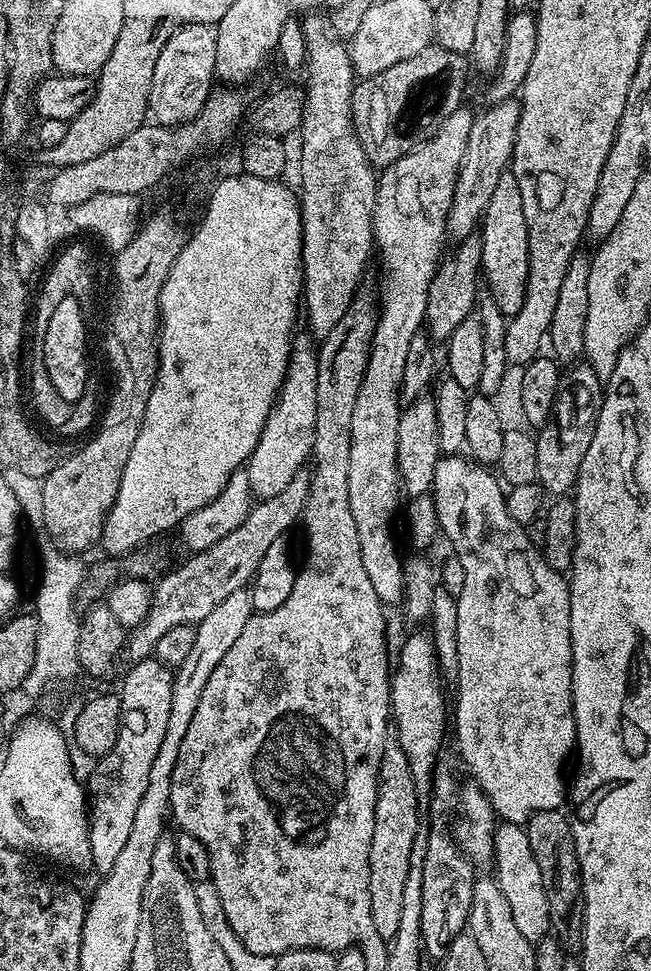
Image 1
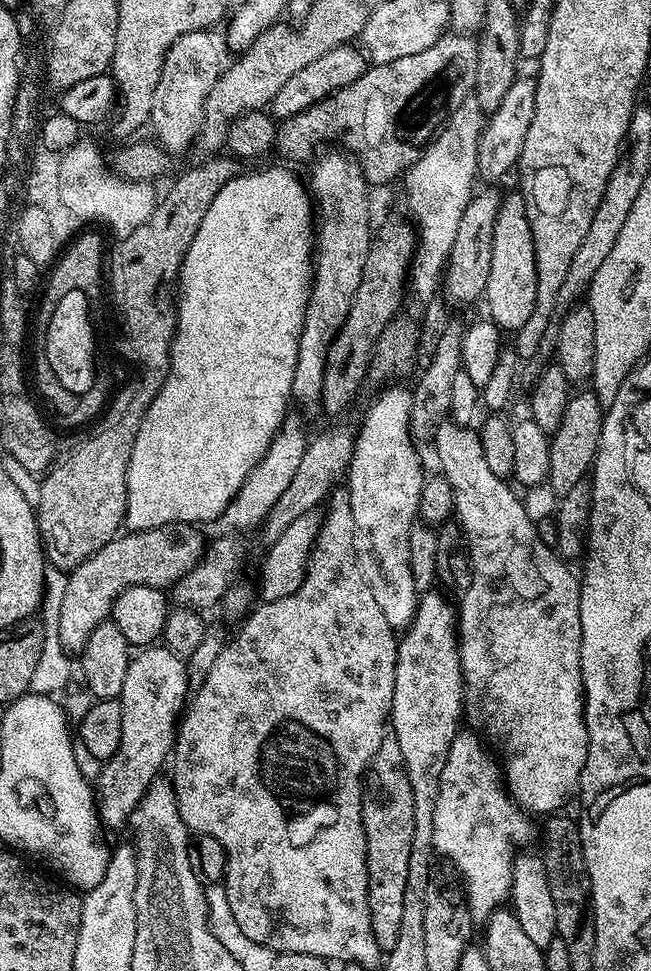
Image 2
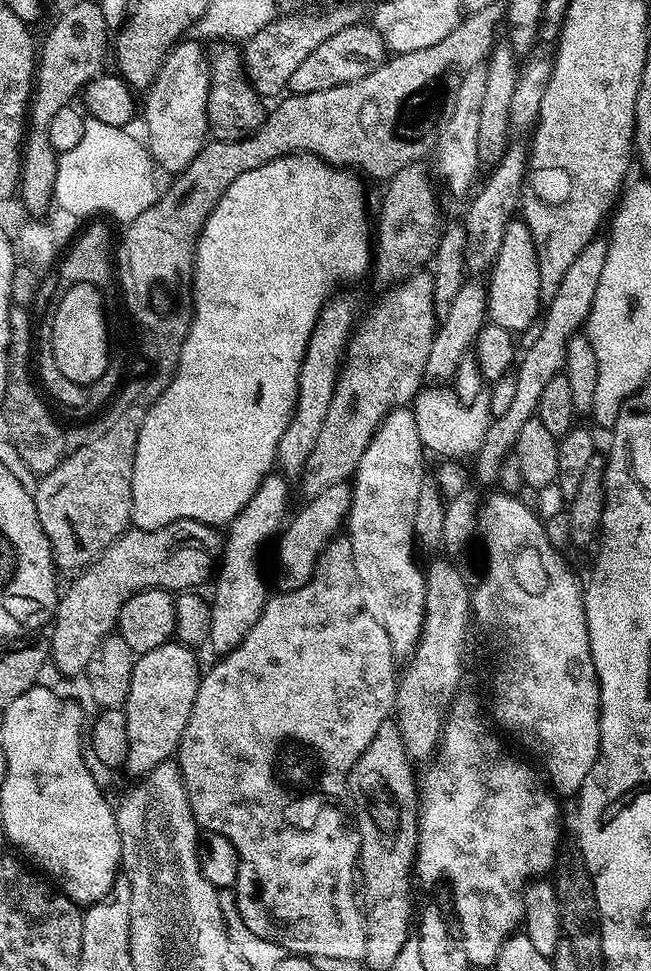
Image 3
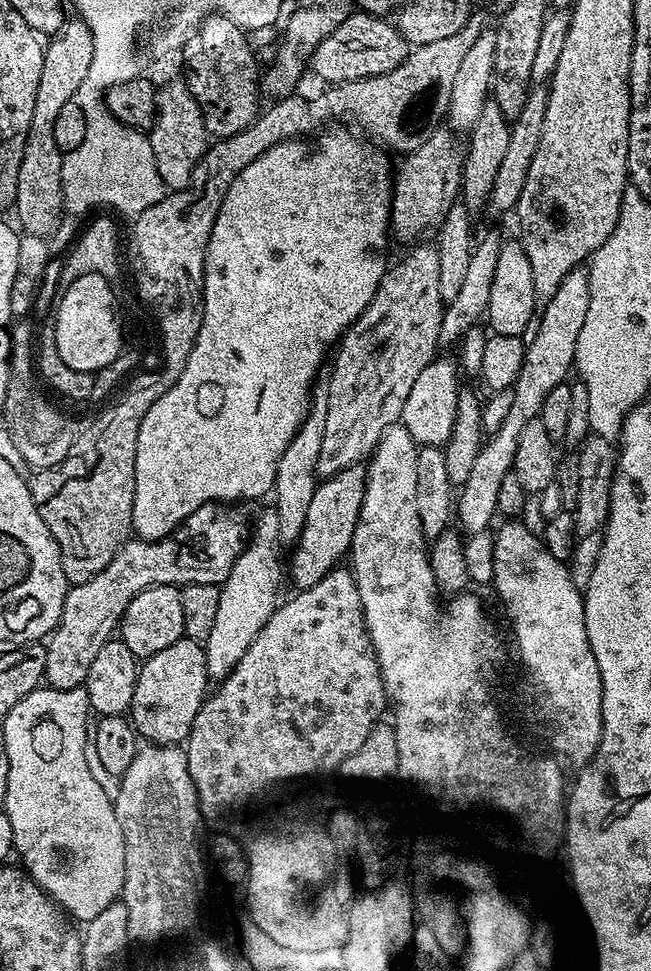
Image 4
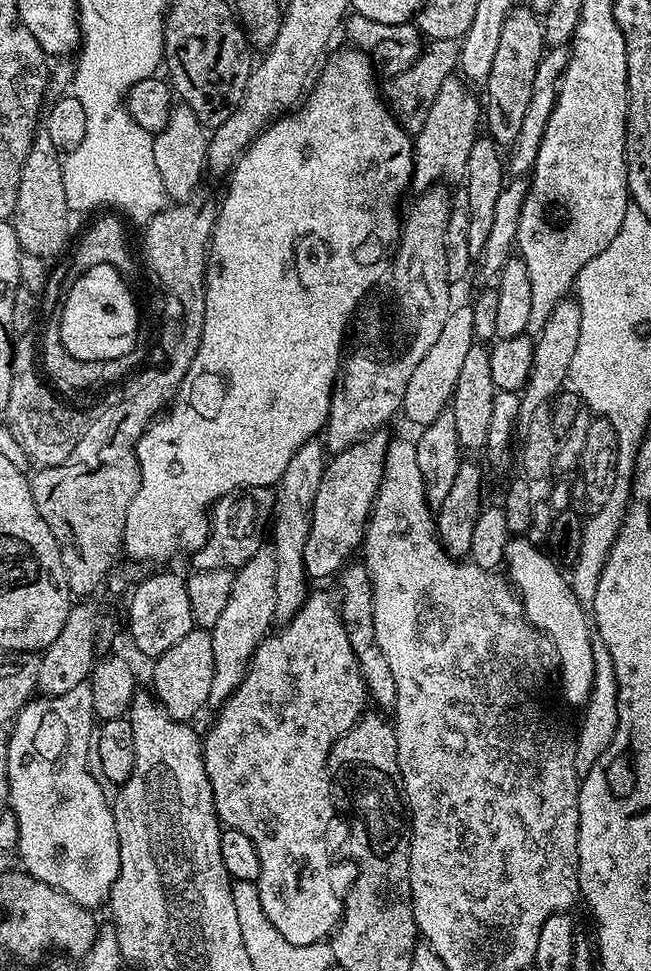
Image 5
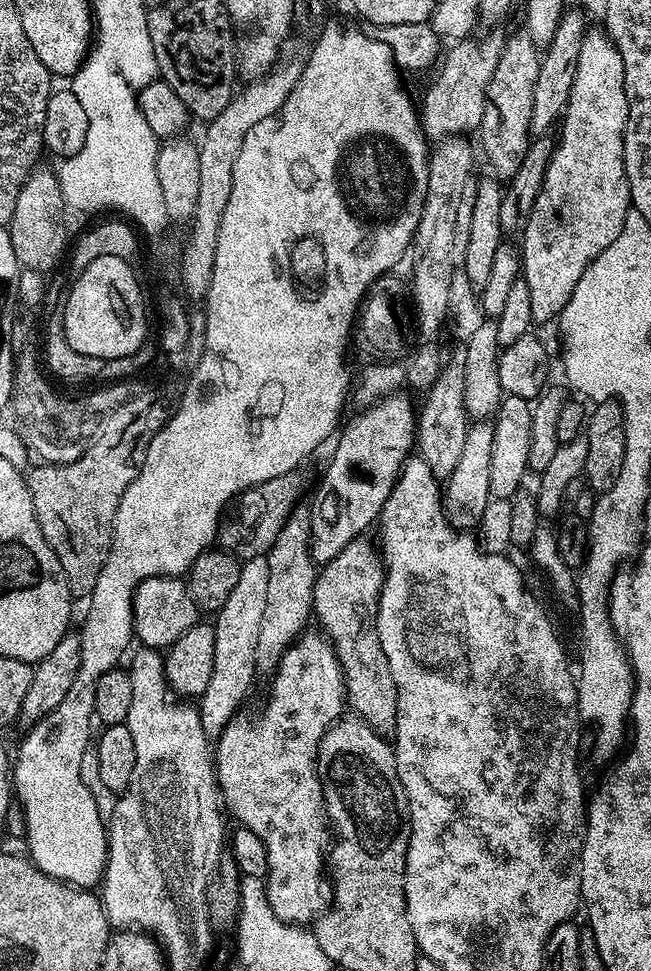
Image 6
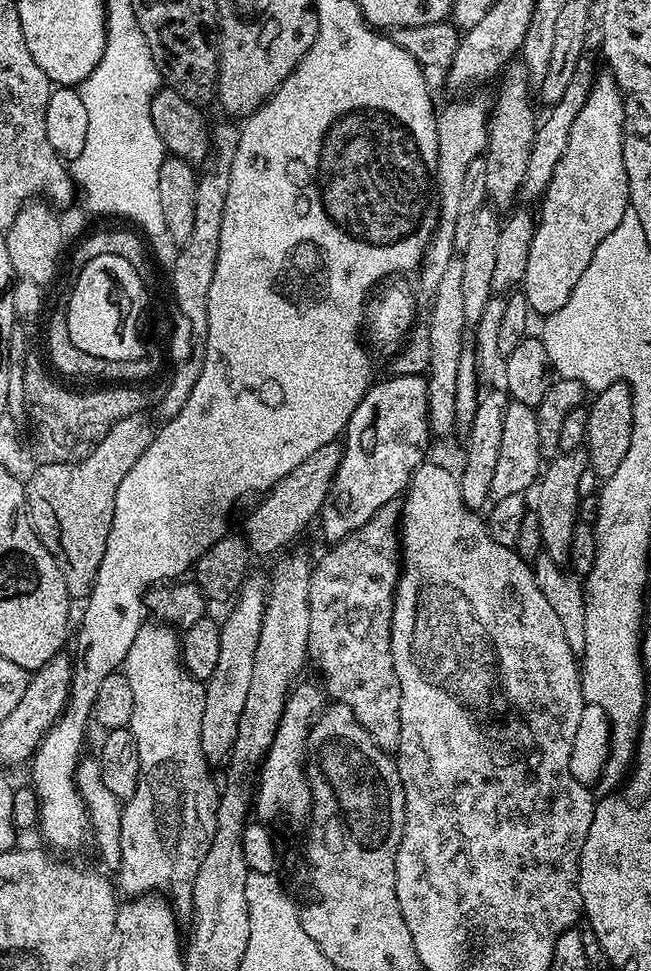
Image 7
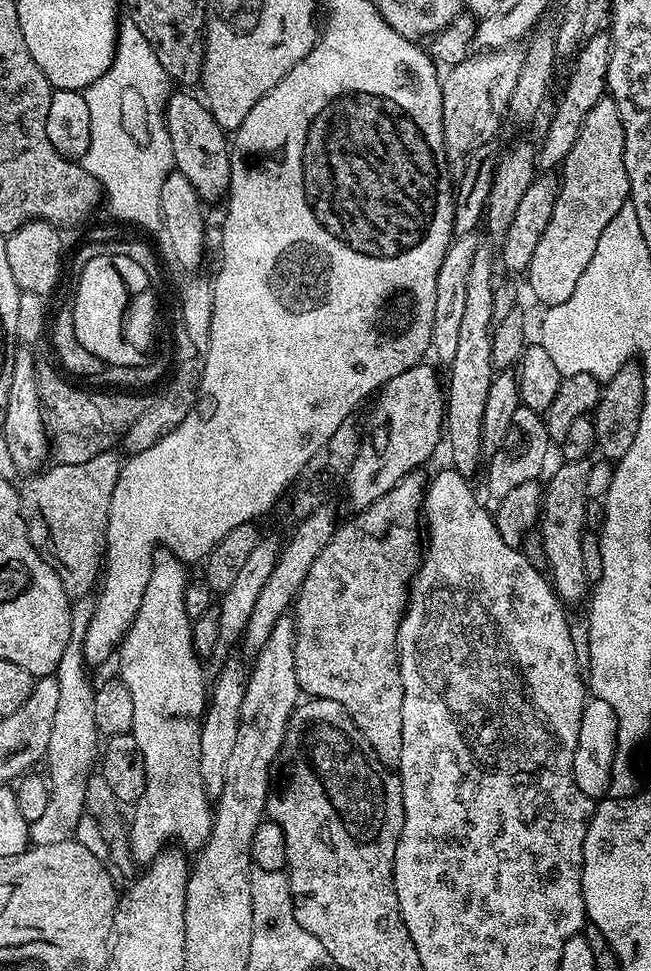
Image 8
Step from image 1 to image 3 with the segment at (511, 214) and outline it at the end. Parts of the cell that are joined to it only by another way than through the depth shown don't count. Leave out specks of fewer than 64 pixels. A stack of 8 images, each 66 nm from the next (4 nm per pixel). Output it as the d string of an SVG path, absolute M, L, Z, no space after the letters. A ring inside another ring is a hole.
M513 218L508 221L506 232L502 234L502 246L498 246L498 254L492 261L487 276L487 319L493 324L502 326L502 330L513 334L524 332L528 327L531 329L541 315L542 297L538 282L538 258L534 250L534 240L530 238L530 230L524 225L523 219Z

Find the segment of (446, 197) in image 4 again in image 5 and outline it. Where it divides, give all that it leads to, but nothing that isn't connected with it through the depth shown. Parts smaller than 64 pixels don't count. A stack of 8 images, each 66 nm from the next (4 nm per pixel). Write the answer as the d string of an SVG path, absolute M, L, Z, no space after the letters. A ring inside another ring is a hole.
M449 78L442 82L442 90L438 90L438 98L434 98L434 106L430 106L430 114L426 114L422 130L415 133L411 187L416 188L417 193L448 182L444 180L459 181L463 177L470 158L470 146L474 146L482 128L482 104L476 101L471 90L460 78Z

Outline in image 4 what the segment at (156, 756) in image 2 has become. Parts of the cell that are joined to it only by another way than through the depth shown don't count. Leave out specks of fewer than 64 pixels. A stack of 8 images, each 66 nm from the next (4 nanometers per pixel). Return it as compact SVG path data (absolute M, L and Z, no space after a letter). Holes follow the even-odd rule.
M182 638L139 665L130 709L130 723L137 737L153 744L187 741L194 718L210 690L206 654L201 641Z

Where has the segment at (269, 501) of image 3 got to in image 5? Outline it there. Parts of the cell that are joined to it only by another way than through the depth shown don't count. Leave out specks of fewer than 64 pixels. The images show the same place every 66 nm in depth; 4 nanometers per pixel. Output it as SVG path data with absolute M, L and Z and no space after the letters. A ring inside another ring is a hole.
M261 550L254 554L254 558L250 558L250 562L235 569L230 598L227 599L218 622L210 630L214 642L214 679L210 681L209 705L225 704L234 694L234 690L238 690L242 678L248 672L248 665L252 663L256 647L273 627L275 565L276 559L272 551Z

